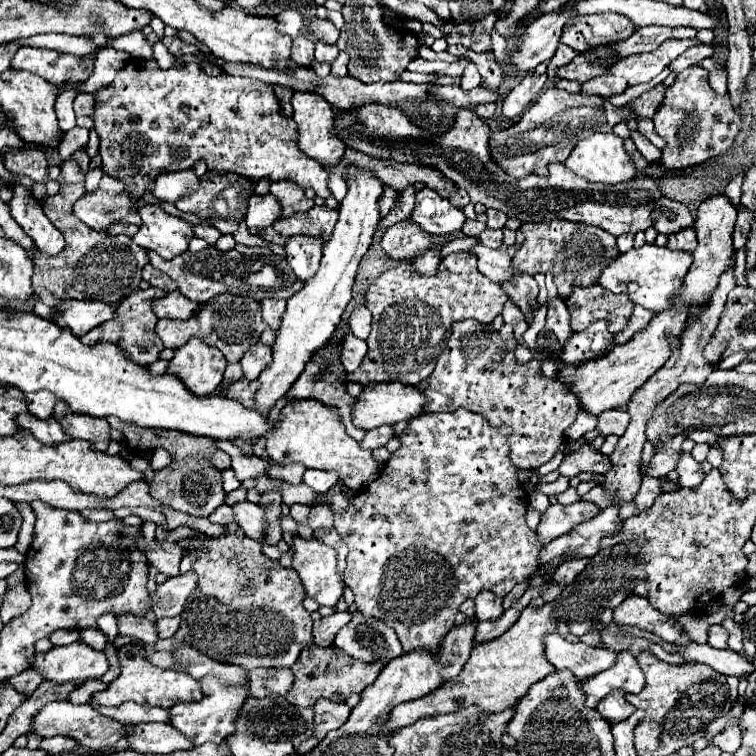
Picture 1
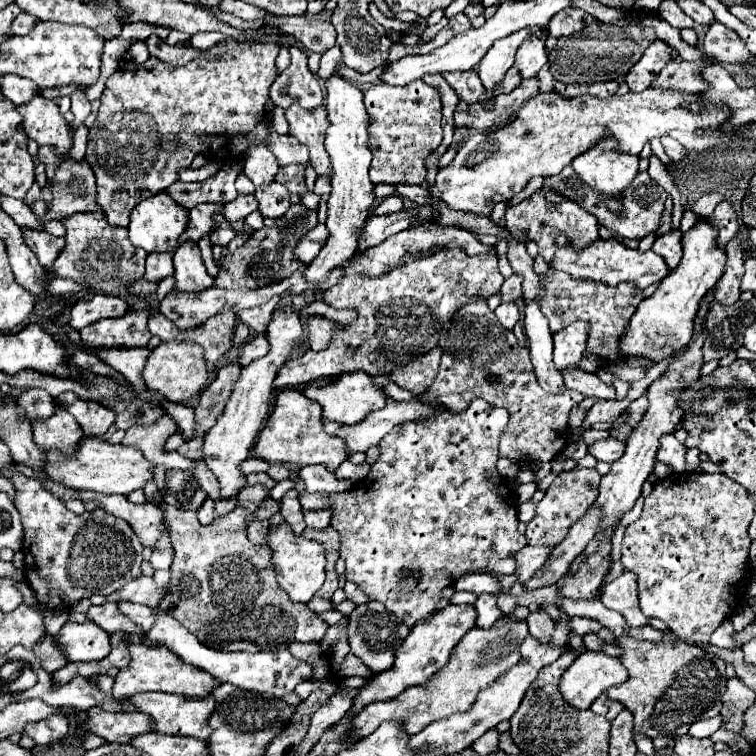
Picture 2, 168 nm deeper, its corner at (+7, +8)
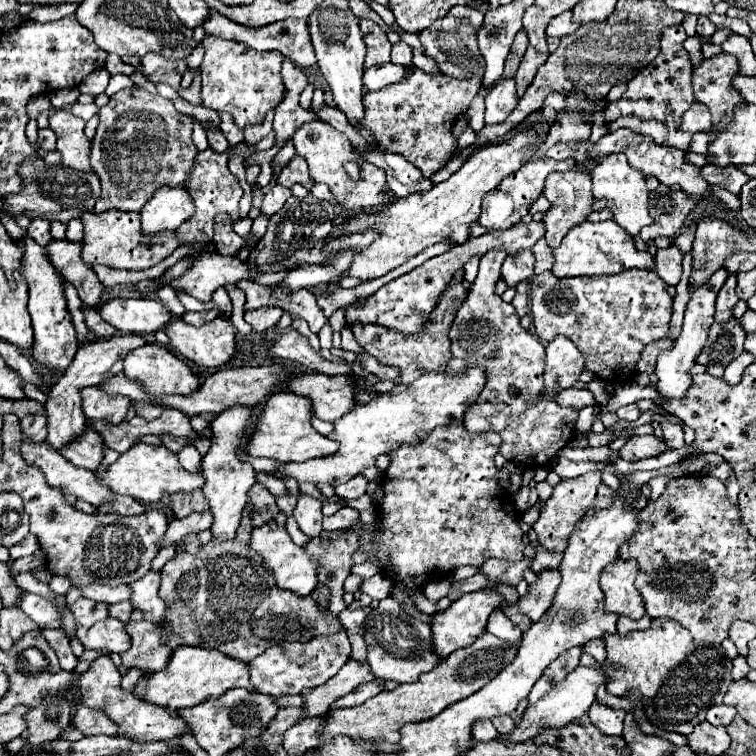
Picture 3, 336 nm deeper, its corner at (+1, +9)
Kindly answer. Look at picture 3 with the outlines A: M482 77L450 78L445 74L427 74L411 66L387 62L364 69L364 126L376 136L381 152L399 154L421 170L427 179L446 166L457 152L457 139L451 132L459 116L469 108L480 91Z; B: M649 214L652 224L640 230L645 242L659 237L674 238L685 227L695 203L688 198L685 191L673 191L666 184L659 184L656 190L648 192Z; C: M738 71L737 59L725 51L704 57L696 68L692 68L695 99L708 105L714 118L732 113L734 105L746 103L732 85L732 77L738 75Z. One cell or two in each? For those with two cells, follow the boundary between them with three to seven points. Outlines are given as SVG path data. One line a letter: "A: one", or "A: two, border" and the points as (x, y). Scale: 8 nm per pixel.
A: two, border (413, 66), (405, 79), (380, 89), (367, 91)
B: one
C: one

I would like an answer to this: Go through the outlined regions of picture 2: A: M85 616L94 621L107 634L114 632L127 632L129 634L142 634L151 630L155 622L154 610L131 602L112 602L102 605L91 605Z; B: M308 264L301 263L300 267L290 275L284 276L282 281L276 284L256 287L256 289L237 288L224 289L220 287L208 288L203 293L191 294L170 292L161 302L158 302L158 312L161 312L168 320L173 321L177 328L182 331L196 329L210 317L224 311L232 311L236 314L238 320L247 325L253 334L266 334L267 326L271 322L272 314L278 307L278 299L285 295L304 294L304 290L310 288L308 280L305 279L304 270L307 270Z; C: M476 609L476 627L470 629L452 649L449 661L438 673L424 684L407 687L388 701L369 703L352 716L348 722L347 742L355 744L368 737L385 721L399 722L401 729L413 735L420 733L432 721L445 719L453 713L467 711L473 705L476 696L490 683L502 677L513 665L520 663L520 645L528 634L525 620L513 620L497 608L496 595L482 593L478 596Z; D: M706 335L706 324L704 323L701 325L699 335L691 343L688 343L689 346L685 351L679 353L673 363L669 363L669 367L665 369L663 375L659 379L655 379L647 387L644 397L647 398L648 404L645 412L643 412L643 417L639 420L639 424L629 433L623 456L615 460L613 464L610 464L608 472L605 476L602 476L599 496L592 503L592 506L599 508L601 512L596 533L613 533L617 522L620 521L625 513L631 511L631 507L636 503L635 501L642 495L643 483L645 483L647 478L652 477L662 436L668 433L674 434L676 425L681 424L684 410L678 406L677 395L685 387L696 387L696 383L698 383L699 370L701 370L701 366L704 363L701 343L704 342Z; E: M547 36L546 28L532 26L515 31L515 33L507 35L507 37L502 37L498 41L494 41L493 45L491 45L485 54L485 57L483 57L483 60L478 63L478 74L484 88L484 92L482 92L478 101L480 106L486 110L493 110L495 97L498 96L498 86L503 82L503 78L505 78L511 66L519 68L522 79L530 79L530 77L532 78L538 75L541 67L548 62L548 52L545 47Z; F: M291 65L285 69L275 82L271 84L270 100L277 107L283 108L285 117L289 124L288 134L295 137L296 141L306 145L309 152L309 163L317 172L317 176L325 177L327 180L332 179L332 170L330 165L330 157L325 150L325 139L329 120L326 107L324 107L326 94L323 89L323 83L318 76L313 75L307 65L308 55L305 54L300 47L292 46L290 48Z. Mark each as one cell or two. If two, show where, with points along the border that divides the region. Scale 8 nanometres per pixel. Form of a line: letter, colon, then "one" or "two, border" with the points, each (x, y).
A: two, border (118, 604), (118, 609), (144, 631)
B: two, border (277, 299), (272, 297), (267, 302), (250, 308), (242, 308), (235, 313)
C: two, border (505, 616), (502, 616), (489, 628), (483, 628), (480, 625), (476, 626)
D: one
E: two, border (543, 28), (538, 35), (530, 35), (517, 48), (513, 61), (514, 65)
F: two, border (323, 106), (305, 109), (297, 103), (292, 103), (286, 110)

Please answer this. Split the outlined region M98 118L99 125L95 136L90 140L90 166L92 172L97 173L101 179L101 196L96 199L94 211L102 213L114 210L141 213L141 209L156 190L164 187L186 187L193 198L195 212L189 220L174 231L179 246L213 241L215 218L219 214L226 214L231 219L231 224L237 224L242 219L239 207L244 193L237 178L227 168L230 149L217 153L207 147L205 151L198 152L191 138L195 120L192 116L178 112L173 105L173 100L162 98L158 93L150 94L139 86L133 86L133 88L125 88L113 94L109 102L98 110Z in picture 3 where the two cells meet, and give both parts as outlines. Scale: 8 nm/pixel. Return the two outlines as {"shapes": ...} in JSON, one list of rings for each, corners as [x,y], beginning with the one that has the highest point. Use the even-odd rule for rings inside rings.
{"shapes":[[[[133,86],[113,94],[109,102],[98,110],[99,125],[95,136],[90,140],[90,166],[92,172],[101,179],[101,196],[96,199],[94,211],[108,210],[120,212],[140,212],[153,193],[160,188],[185,187],[188,176],[198,153],[191,138],[195,126],[192,116],[181,114],[173,105],[173,100],[150,94],[147,90]]],[[[210,147],[205,151],[199,151],[193,166],[193,172],[188,176],[185,187],[190,192],[195,207],[193,216],[181,224],[174,231],[178,239],[179,246],[191,246],[195,242],[211,242],[213,241],[213,233],[215,230],[215,218],[219,214],[226,214],[231,219],[231,224],[237,224],[241,220],[239,211],[241,197],[243,197],[243,189],[239,185],[239,181],[229,171],[228,160],[230,158],[230,149],[225,152],[217,153]]]]}

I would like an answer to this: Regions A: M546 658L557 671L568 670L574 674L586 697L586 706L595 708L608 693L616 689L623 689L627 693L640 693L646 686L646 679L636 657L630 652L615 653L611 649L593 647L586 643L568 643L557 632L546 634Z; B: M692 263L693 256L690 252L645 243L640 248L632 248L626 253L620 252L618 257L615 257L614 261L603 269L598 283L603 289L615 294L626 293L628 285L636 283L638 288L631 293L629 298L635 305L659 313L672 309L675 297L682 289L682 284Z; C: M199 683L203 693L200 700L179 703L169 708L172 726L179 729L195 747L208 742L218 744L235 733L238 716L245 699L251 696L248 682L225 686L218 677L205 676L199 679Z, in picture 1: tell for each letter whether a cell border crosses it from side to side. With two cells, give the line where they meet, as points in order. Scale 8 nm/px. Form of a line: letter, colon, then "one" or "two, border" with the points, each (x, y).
A: two, border (618, 653), (608, 668), (579, 682)
B: one
C: one

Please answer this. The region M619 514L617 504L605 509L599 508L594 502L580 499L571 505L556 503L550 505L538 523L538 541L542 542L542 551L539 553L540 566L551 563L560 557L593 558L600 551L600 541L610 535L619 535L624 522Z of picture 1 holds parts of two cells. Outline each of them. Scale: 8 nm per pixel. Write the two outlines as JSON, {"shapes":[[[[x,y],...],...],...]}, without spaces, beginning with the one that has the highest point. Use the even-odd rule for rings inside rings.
{"shapes":[[[[584,499],[571,505],[551,504],[541,514],[540,523],[537,525],[538,541],[542,542],[542,546],[547,545],[557,537],[570,533],[574,527],[583,521],[589,521],[599,511],[600,508],[594,502]]],[[[617,504],[601,509],[589,521],[583,521],[570,533],[561,535],[542,546],[539,553],[540,566],[551,563],[560,557],[593,558],[600,551],[600,541],[610,535],[619,535],[624,522],[619,514]]]]}

